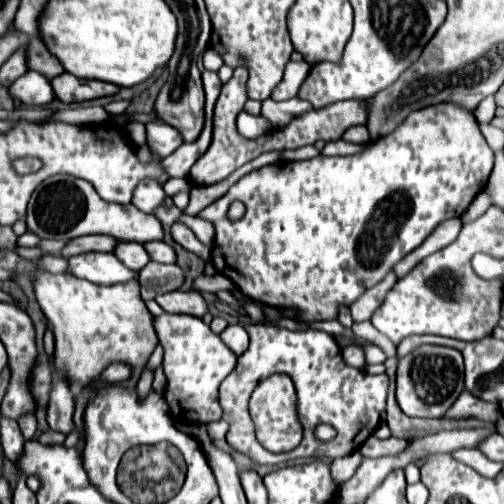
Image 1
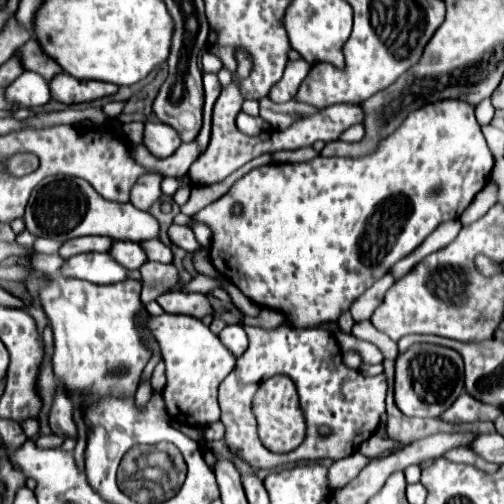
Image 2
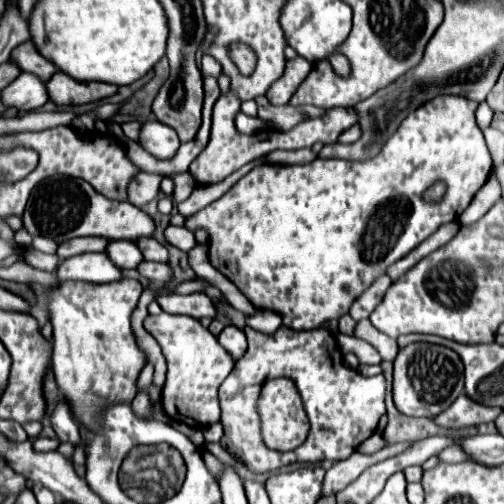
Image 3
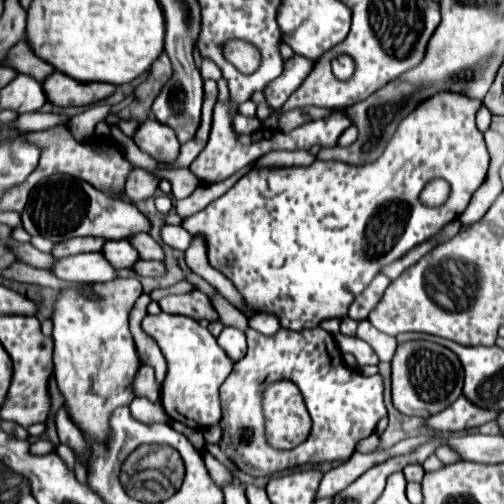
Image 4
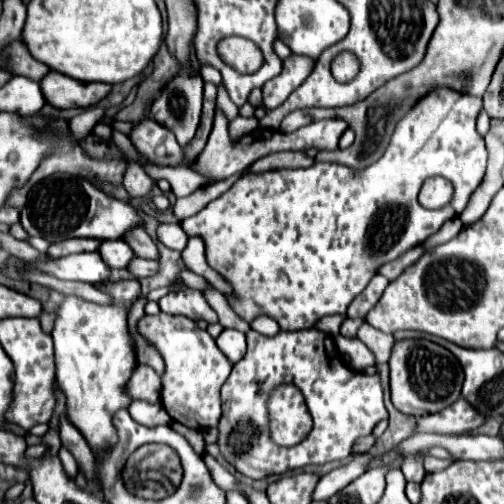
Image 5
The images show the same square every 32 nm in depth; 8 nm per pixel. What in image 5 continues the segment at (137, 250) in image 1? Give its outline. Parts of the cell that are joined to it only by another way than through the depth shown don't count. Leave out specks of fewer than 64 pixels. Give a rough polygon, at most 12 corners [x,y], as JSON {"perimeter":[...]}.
{"perimeter":[[106,240],[100,256],[110,268],[128,268],[134,250],[124,240]]}

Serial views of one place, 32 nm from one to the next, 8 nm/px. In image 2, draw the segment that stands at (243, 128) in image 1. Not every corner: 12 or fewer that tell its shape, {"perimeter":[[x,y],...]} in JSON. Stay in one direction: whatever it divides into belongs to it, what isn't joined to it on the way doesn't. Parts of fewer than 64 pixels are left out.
{"perimeter":[[238,116],[238,128],[246,136],[258,136],[270,124],[260,116]]}

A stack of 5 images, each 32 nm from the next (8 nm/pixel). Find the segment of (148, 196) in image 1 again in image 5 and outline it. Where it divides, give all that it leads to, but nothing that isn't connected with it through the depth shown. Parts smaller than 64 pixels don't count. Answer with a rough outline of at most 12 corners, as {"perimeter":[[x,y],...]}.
{"perimeter":[[130,162],[124,188],[130,198],[146,198],[156,182]]}

